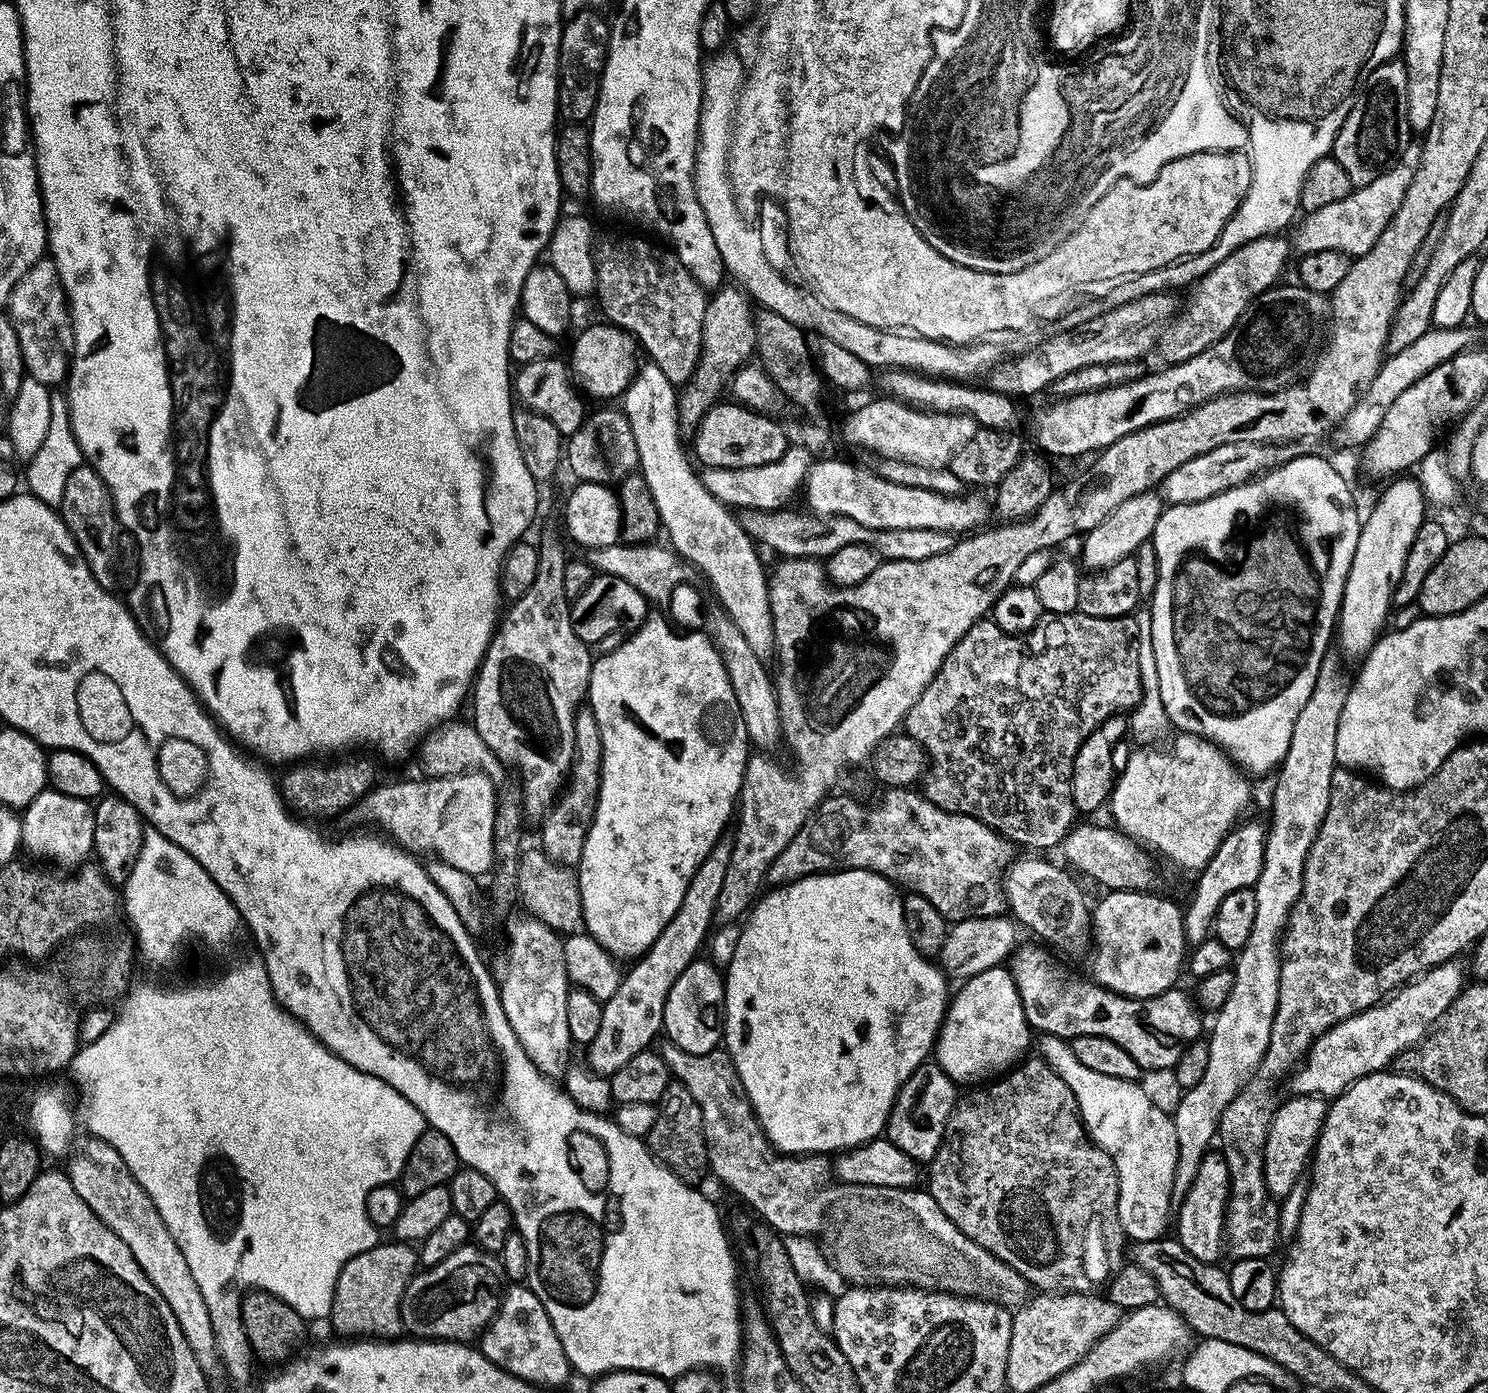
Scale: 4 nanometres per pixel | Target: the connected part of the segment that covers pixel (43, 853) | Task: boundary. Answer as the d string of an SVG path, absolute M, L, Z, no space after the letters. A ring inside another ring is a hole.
M45 790L30 801L20 816L23 847L44 860L57 860L60 866L76 866L93 855L96 814L93 805L82 798L70 798L55 790Z

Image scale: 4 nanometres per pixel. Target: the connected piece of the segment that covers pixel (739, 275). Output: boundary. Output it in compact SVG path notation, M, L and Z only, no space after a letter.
M728 51L711 53L702 64L704 89L700 108L700 142L696 145L694 190L698 194L702 214L706 214L706 222L710 222L710 234L714 234L718 254L722 254L725 273L743 288L761 309L780 314L805 333L825 336L833 342L838 342L843 349L850 350L851 354L868 364L869 369L902 368L933 378L953 378L958 382L972 382L978 376L985 377L997 365L1036 349L1055 333L1072 332L1073 329L1079 328L1092 319L1090 316L1084 316L1084 312L1092 308L1092 302L1100 304L1102 313L1107 312L1104 308L1104 295L1100 294L1081 301L1054 322L1033 316L1026 319L1025 324L1015 325L1010 334L1009 344L996 342L997 339L994 338L985 338L972 344L954 345L927 340L925 336L915 335L908 330L866 326L838 310L829 308L815 291L807 292L806 287L787 281L766 260L757 229L744 221L745 213L737 204L736 197L732 195L732 177L728 175L728 162L732 150L736 107L746 79L746 64L740 61L738 53Z

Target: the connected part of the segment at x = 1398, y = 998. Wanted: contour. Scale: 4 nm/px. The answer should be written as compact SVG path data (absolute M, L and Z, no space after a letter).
M1456 962L1438 964L1415 982L1405 983L1383 1002L1334 1025L1308 1049L1303 1061L1304 1068L1295 1069L1297 1072L1292 1080L1291 1091L1298 1096L1323 1094L1332 1098L1371 1072L1385 1071L1392 1059L1395 1061L1401 1053L1417 1047L1423 1041L1420 1039L1427 1034L1428 1027L1433 1023L1432 1028L1443 1017L1459 998L1465 984L1466 980Z

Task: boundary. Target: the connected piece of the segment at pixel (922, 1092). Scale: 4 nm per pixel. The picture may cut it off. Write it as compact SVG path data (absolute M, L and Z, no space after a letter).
M925 1062L912 1072L912 1077L896 1091L892 1113L888 1115L886 1138L913 1162L931 1162L944 1145L948 1120L958 1103L958 1085L939 1063Z

